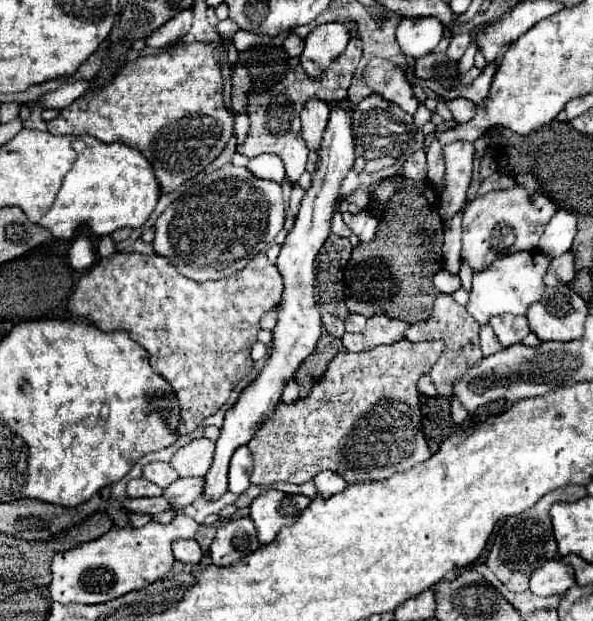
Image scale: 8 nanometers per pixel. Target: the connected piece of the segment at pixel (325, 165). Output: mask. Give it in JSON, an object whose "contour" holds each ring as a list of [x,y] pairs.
{"contour":[[[332,109],[330,111],[330,123],[324,131],[322,145],[318,149],[318,167],[312,175],[312,185],[306,189],[300,211],[296,215],[296,221],[292,229],[288,231],[288,237],[282,245],[282,251],[276,259],[276,267],[284,279],[284,291],[280,297],[280,311],[276,325],[272,329],[272,351],[260,371],[260,375],[244,387],[238,401],[226,411],[224,425],[220,429],[220,437],[216,441],[216,455],[210,471],[206,473],[206,487],[204,497],[206,499],[218,499],[228,491],[228,465],[234,451],[242,445],[248,445],[248,441],[254,437],[258,427],[274,415],[276,405],[280,403],[282,389],[286,381],[294,379],[300,365],[314,353],[316,343],[322,335],[322,319],[320,311],[316,309],[314,301],[314,259],[332,233],[332,217],[338,211],[338,199],[340,199],[340,185],[348,171],[354,165],[354,141],[352,141],[352,127],[350,127],[350,111],[344,109]]]}

